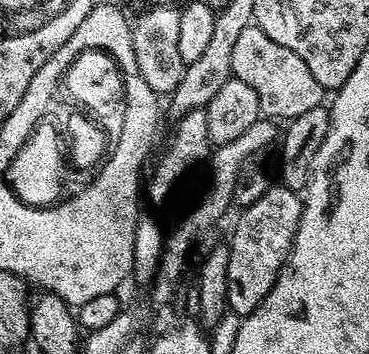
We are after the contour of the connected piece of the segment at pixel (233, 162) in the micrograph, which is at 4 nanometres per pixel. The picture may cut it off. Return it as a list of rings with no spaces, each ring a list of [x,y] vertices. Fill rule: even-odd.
[[[261,119],[254,122],[243,135],[238,135],[238,139],[230,139],[230,143],[222,143],[215,146],[210,154],[212,161],[212,186],[204,193],[204,198],[185,215],[180,221],[180,226],[176,230],[169,232],[164,238],[164,249],[161,252],[161,261],[158,263],[157,273],[154,275],[150,291],[152,291],[152,301],[156,305],[164,305],[176,293],[176,288],[180,285],[180,280],[184,277],[184,268],[188,265],[188,256],[192,253],[192,248],[196,245],[196,240],[203,235],[207,229],[212,229],[220,221],[220,216],[232,205],[232,188],[236,182],[236,172],[238,167],[250,155],[258,151],[268,149],[271,141],[278,137],[277,122],[272,119]]]

